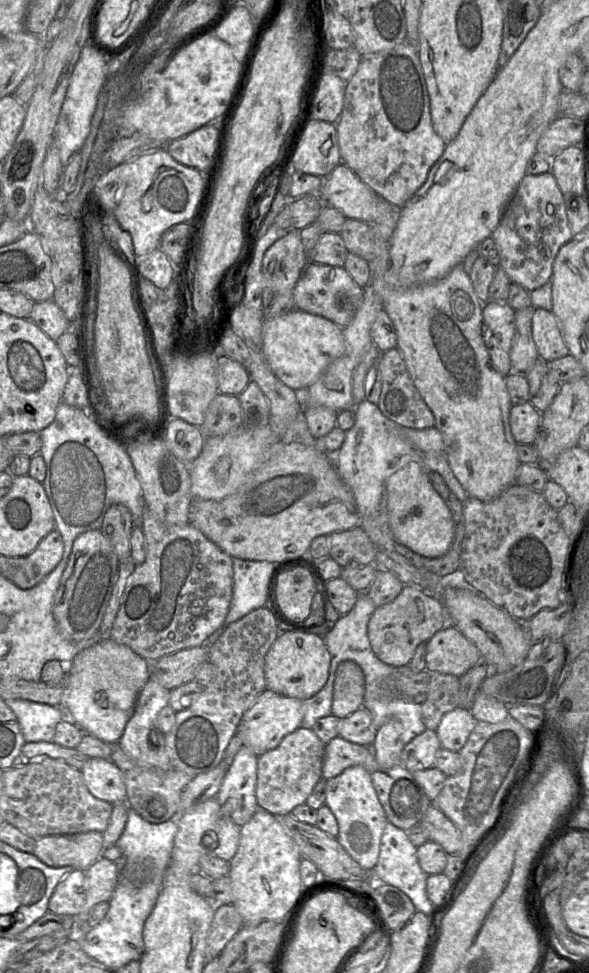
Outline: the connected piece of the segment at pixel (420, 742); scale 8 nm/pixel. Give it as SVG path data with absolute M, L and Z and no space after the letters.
M426 729L405 745L402 752L402 765L411 773L434 767L440 740L433 730Z

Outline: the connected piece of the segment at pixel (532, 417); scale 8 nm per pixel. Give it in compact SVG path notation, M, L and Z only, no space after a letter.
M530 401L511 407L509 423L517 444L533 445L540 422L541 413Z

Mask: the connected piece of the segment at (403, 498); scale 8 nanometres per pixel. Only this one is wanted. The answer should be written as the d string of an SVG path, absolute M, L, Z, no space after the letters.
M410 461L394 472L386 481L387 510L390 527L395 539L414 553L427 558L443 556L454 541L454 521L444 500L433 488L428 470L420 462Z

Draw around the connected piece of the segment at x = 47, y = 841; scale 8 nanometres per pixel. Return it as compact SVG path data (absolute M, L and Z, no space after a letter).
M89 831L41 837L35 841L33 854L50 867L71 866L85 871L103 849L103 833Z

